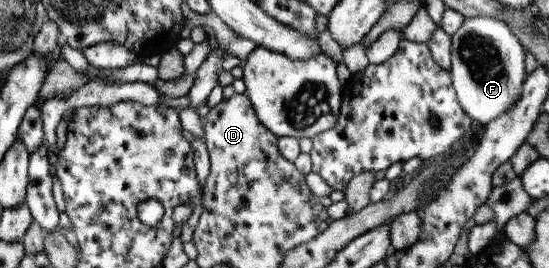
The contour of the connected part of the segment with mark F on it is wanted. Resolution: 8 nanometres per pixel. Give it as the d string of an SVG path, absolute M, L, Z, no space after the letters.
M489 16L466 18L456 34L450 36L451 84L457 100L469 118L483 125L499 118L521 98L525 73L526 50L507 23Z

